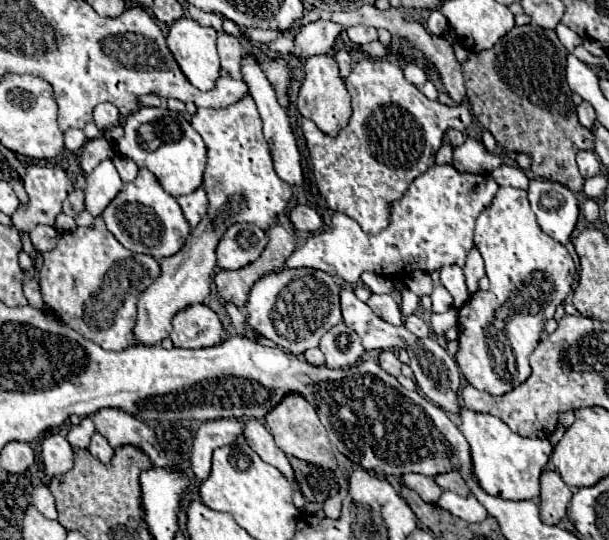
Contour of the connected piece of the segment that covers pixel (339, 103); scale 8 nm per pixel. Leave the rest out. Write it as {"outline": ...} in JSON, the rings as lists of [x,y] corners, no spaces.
{"outline":[[[323,54],[307,58],[303,66],[305,66],[305,80],[299,88],[297,110],[301,112],[301,116],[311,118],[323,132],[335,136],[341,128],[347,126],[347,120],[351,116],[351,96],[339,76],[337,62],[331,54]]]}

